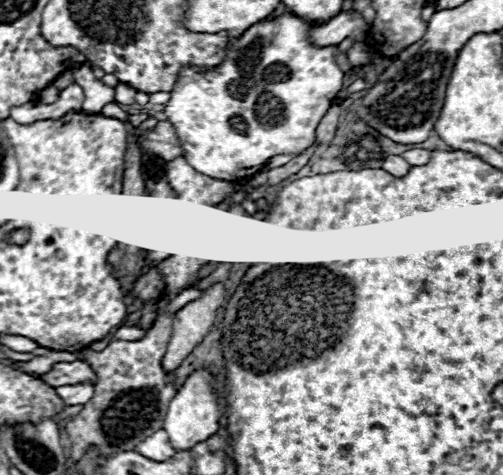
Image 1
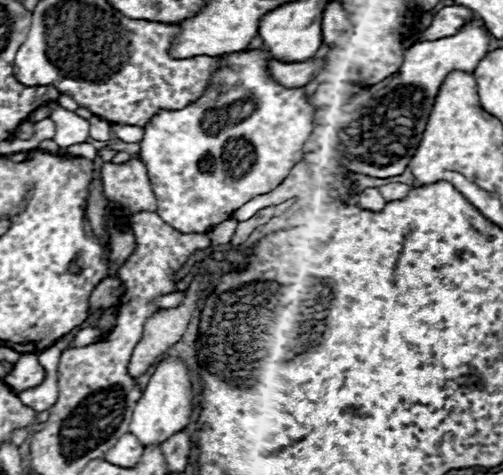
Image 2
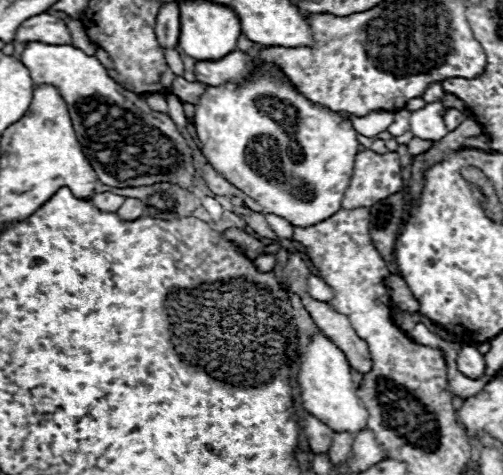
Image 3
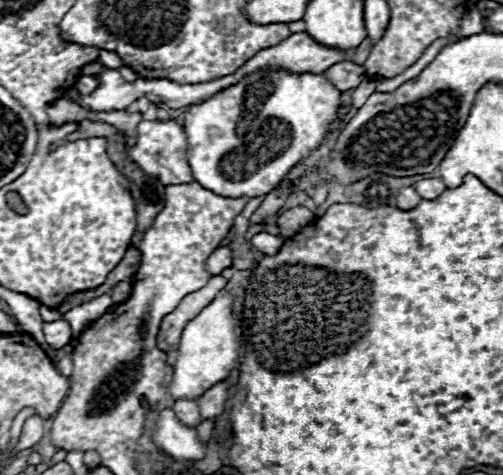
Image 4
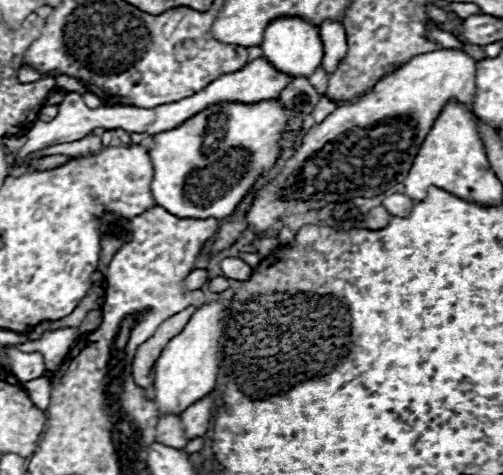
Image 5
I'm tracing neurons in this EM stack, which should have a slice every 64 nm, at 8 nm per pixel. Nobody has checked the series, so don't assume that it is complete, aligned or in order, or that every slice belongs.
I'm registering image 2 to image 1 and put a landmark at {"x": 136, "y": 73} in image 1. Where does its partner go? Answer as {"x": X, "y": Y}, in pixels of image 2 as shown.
{"x": 109, "y": 108}

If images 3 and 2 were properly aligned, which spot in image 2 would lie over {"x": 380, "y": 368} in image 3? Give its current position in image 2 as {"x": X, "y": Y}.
{"x": 120, "y": 376}

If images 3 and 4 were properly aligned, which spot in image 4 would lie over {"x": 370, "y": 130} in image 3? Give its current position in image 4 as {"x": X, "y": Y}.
{"x": 170, "y": 102}

